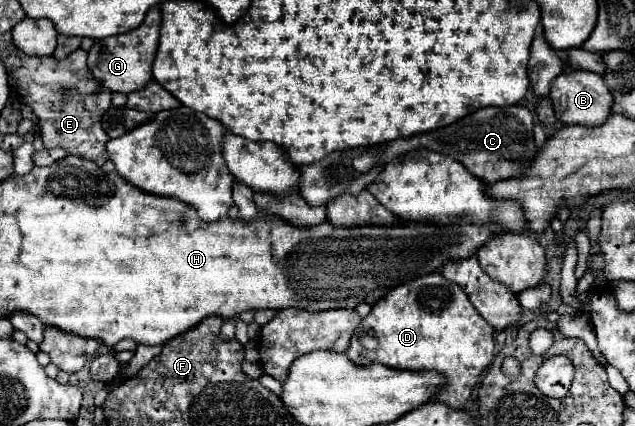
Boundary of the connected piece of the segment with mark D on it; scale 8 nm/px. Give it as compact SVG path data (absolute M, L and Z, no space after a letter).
M425 274L407 284L393 288L387 296L383 296L383 300L373 304L369 316L361 320L359 328L351 338L351 344L347 348L347 358L359 366L369 366L371 362L379 362L397 370L437 372L441 378L447 380L445 386L453 398L435 398L435 400L451 408L463 408L471 398L471 390L477 384L479 376L493 360L493 348L495 348L493 332L495 328L477 314L477 310L473 308L473 304L469 302L467 294L459 284L445 280L441 274Z

